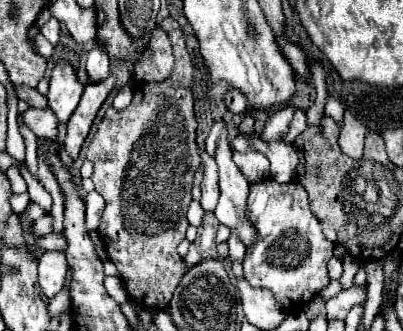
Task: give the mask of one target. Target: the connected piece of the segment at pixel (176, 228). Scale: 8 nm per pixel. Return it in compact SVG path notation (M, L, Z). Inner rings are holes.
M168 16L160 26L168 32L174 46L176 66L172 76L166 78L164 82L136 84L134 98L128 108L124 110L108 108L86 152L86 158L94 164L94 174L92 174L94 186L100 192L100 196L106 200L106 208L98 232L106 244L108 258L116 264L120 272L120 278L128 292L128 300L138 310L148 308L152 312L168 308L172 292L178 286L182 274L186 272L186 264L178 256L176 246L184 240L188 228L186 210L192 202L190 198L192 178L200 166L200 154L196 146L194 98L192 98L194 64L186 50L186 40L180 24L172 16Z

